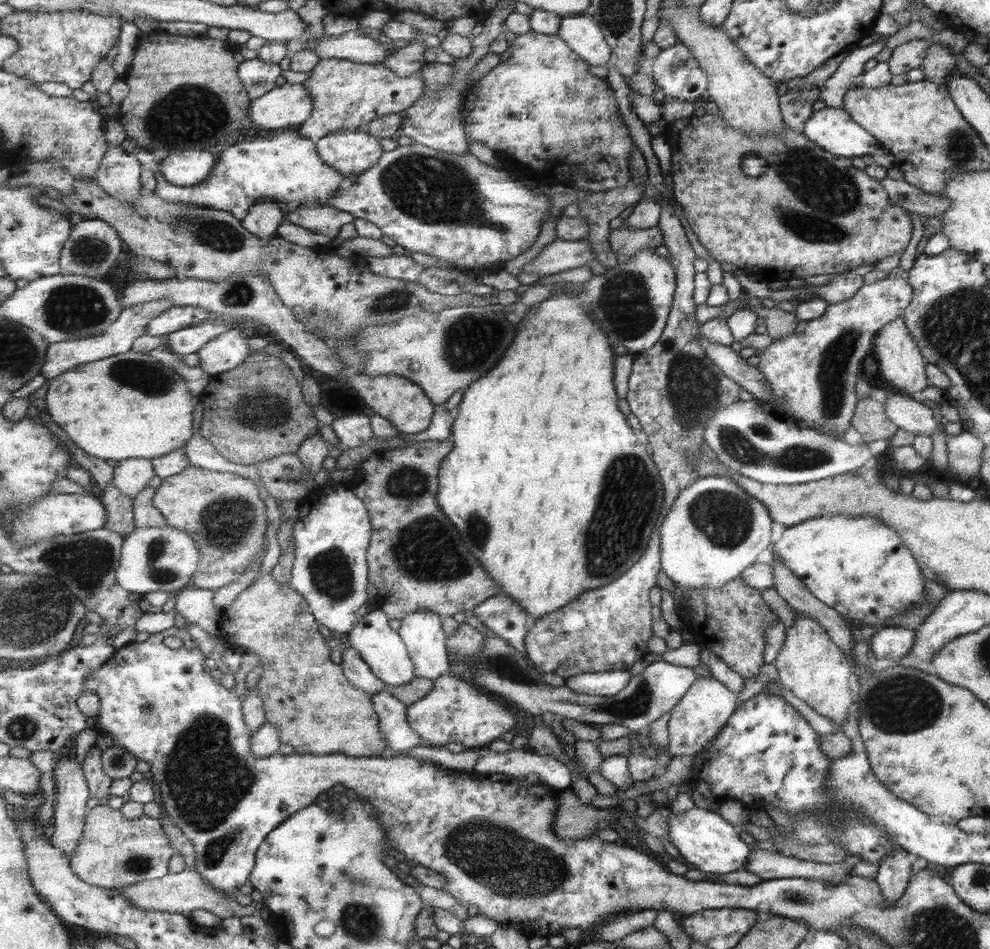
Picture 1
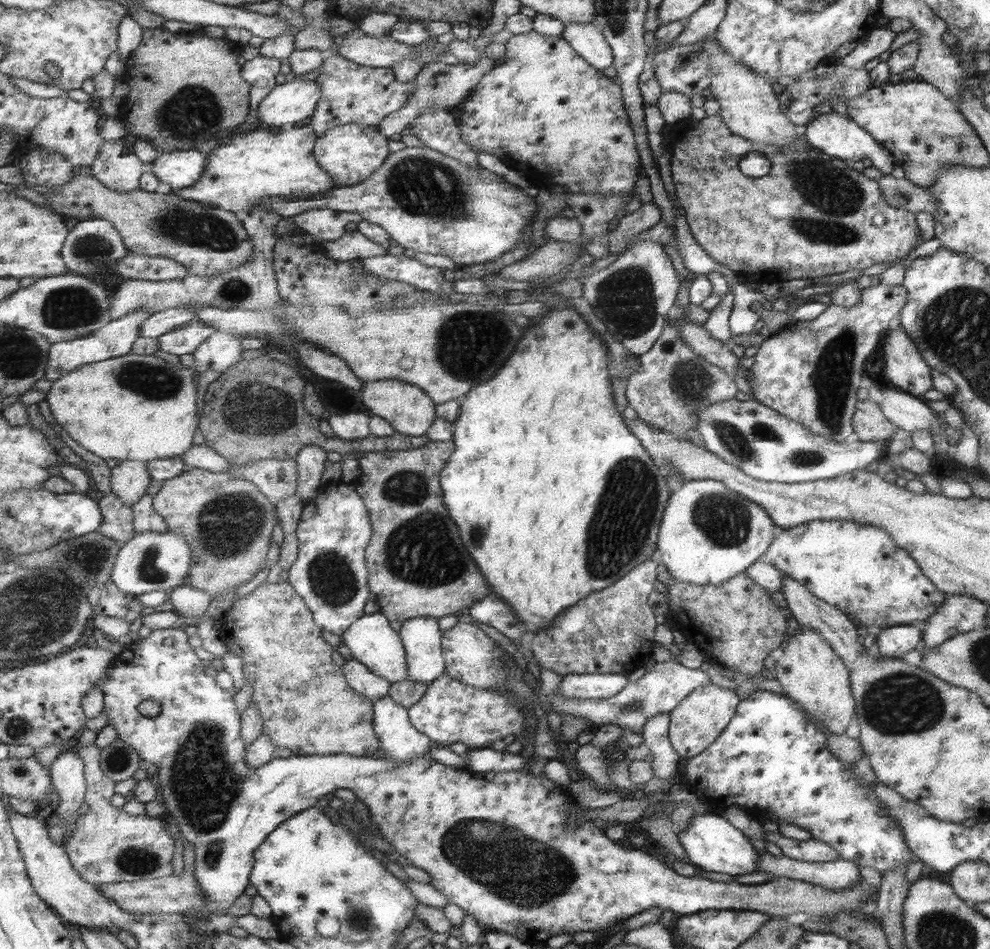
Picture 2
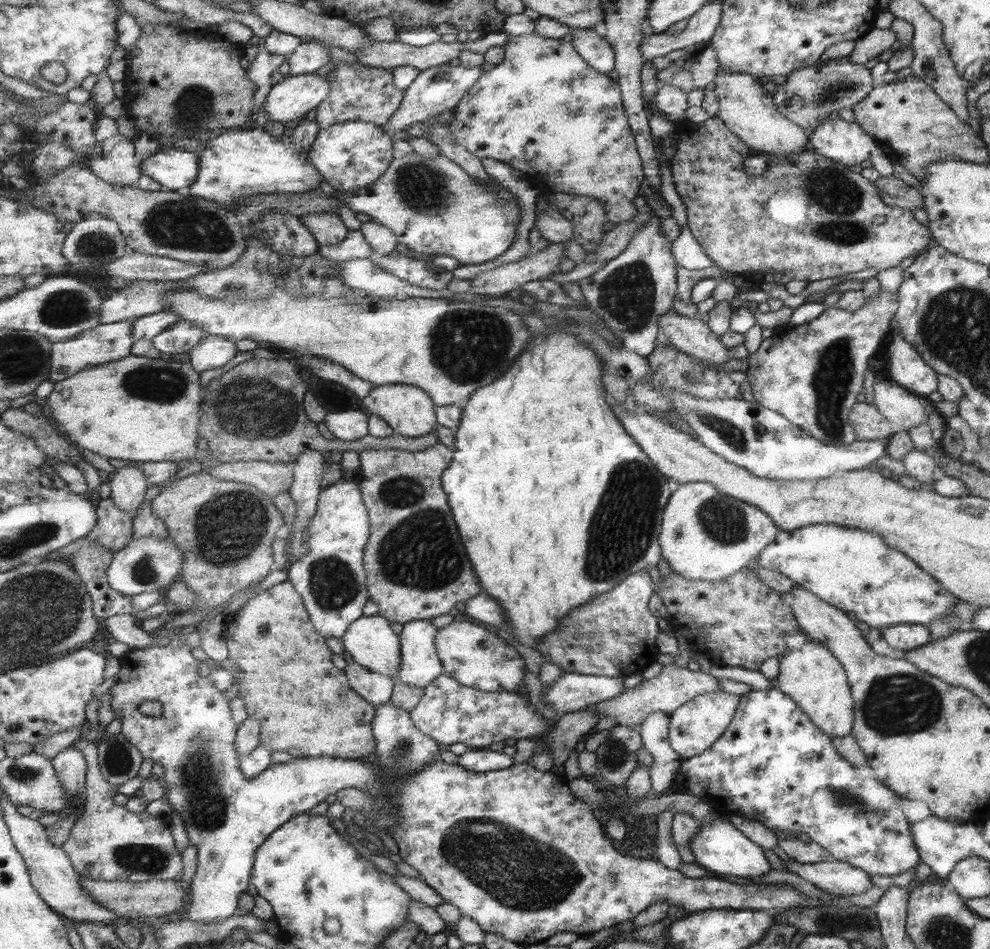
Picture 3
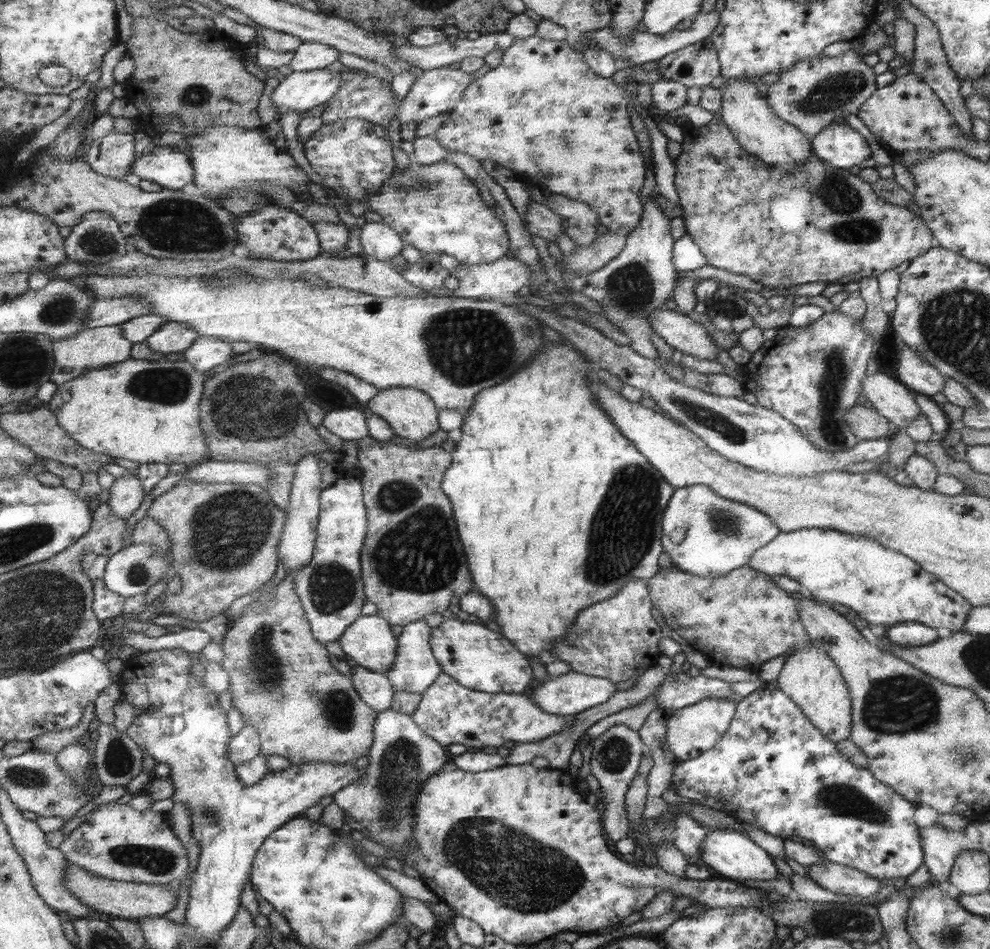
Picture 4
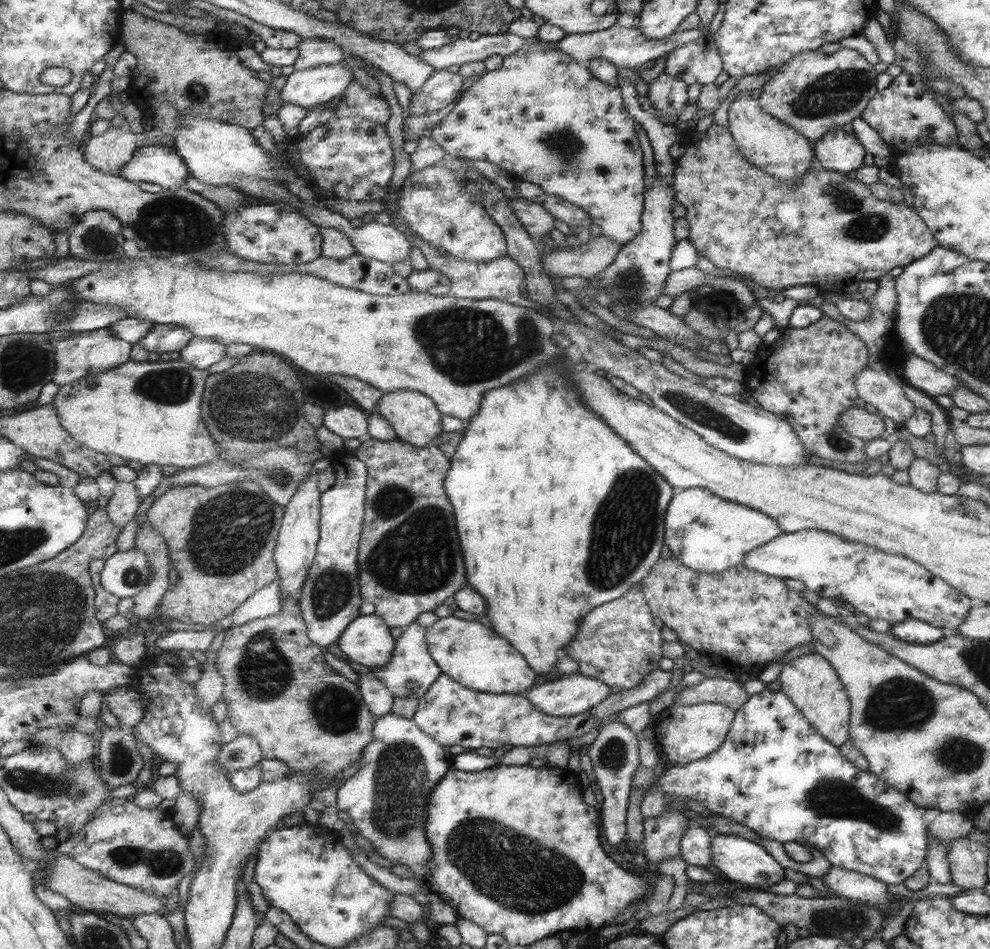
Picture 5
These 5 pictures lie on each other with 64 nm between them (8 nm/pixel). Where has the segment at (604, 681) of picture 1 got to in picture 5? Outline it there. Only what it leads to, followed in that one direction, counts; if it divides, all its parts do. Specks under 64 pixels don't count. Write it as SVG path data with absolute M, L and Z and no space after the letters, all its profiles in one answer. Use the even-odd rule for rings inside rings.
M581 672L573 676L563 676L555 682L541 682L533 690L525 694L529 702L533 702L539 710L555 718L573 718L585 714L593 706L599 706L609 696L609 686L581 676Z

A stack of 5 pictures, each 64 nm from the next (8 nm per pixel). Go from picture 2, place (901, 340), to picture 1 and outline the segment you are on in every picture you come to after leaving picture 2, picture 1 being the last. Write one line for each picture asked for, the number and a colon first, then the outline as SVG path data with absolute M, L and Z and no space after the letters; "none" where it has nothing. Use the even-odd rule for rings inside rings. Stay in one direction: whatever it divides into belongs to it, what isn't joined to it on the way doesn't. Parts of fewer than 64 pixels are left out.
1: M895 318L893 322L887 322L885 326L881 326L881 330L875 334L873 338L873 348L871 352L877 358L877 366L879 366L879 374L883 382L889 382L893 386L897 386L899 390L909 392L911 396L919 396L919 392L923 388L929 386L927 382L927 374L925 374L925 360L923 360L923 352L921 348L915 344L913 336L909 334L907 326L905 326L905 318Z

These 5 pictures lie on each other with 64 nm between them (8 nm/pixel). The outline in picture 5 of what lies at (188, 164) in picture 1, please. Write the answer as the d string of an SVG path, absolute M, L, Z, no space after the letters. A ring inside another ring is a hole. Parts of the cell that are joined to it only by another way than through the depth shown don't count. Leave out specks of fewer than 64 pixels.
M143 146L133 156L131 164L121 172L123 180L129 182L145 182L167 188L185 186L189 180L189 166L185 160L173 150L173 146Z

